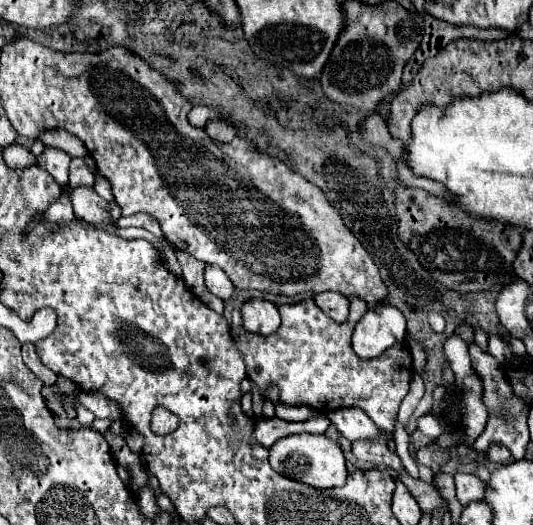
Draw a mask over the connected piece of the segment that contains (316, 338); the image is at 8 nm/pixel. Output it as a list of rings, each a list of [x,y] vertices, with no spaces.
[[[356,296],[348,300],[350,320],[345,324],[329,319],[313,299],[277,305],[281,327],[275,335],[263,337],[245,332],[235,337],[235,345],[245,357],[247,377],[255,381],[261,391],[265,391],[269,383],[275,383],[281,391],[279,397],[283,405],[307,405],[325,413],[341,407],[359,407],[379,429],[393,431],[399,405],[407,395],[413,373],[409,347],[405,343],[395,345],[395,349],[389,349],[379,361],[361,361],[352,349],[351,336],[368,306]]]

